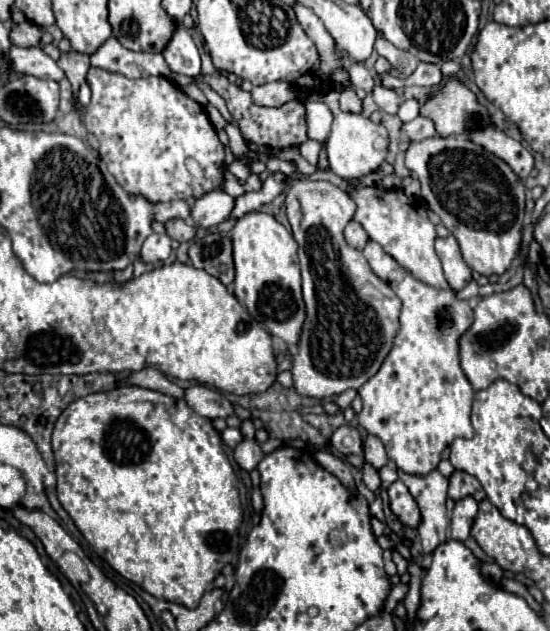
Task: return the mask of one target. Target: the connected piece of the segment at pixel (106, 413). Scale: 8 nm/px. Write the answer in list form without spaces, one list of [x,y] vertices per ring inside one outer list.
[[[117,386],[109,392],[95,392],[85,398],[79,398],[61,412],[61,416],[55,422],[53,430],[53,454],[55,454],[55,472],[57,472],[57,496],[61,506],[67,510],[67,514],[73,518],[75,526],[81,530],[81,534],[87,538],[91,548],[123,578],[135,582],[149,594],[153,594],[159,600],[177,602],[187,608],[197,608],[201,596],[205,594],[207,586],[215,580],[215,576],[223,570],[225,564],[231,564],[233,558],[239,554],[239,526],[243,522],[243,510],[239,502],[237,492],[237,476],[229,464],[229,458],[223,450],[221,436],[213,428],[209,418],[199,416],[185,404],[185,400],[139,388],[139,386]]]

